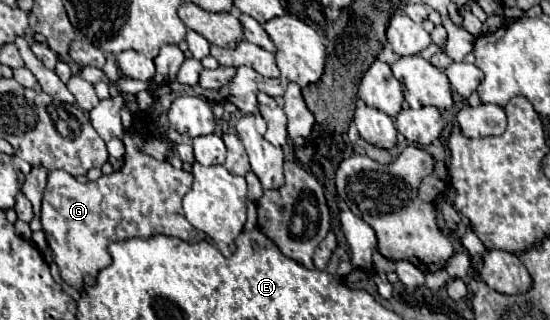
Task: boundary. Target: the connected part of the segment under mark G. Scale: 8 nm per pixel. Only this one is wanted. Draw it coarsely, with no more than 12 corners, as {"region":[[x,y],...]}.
{"region":[[141,152],[81,184],[53,170],[41,226],[79,292],[111,242],[207,240],[185,220],[193,176]]}

